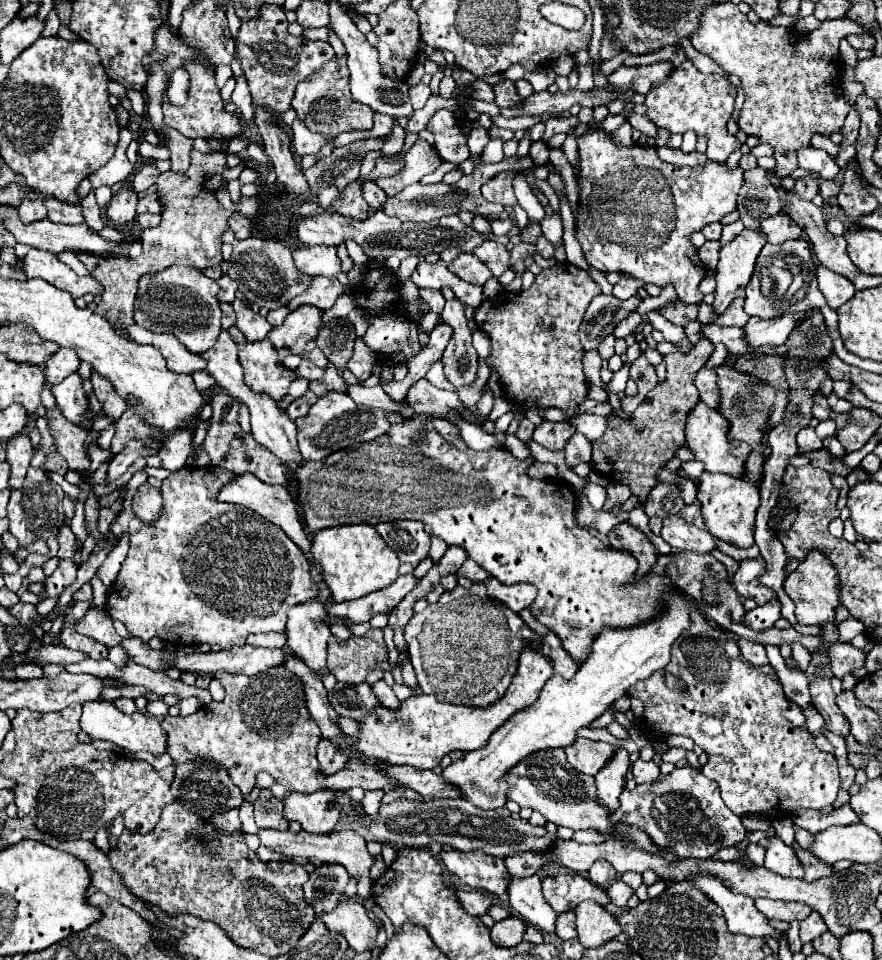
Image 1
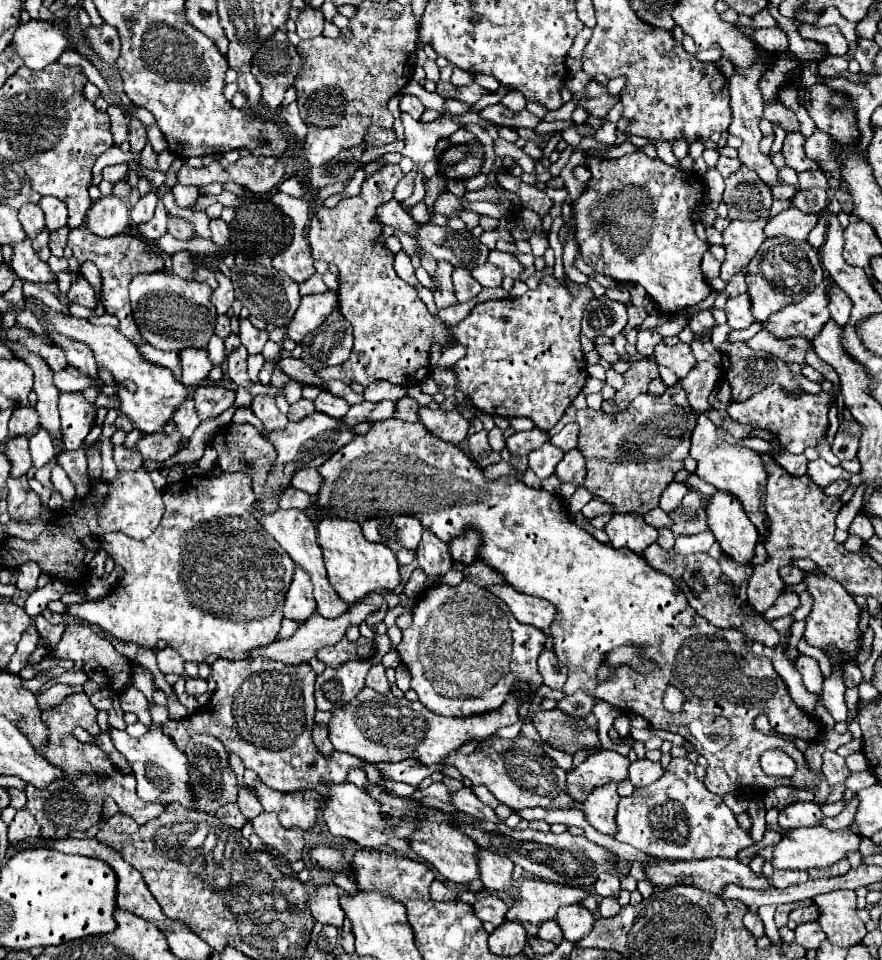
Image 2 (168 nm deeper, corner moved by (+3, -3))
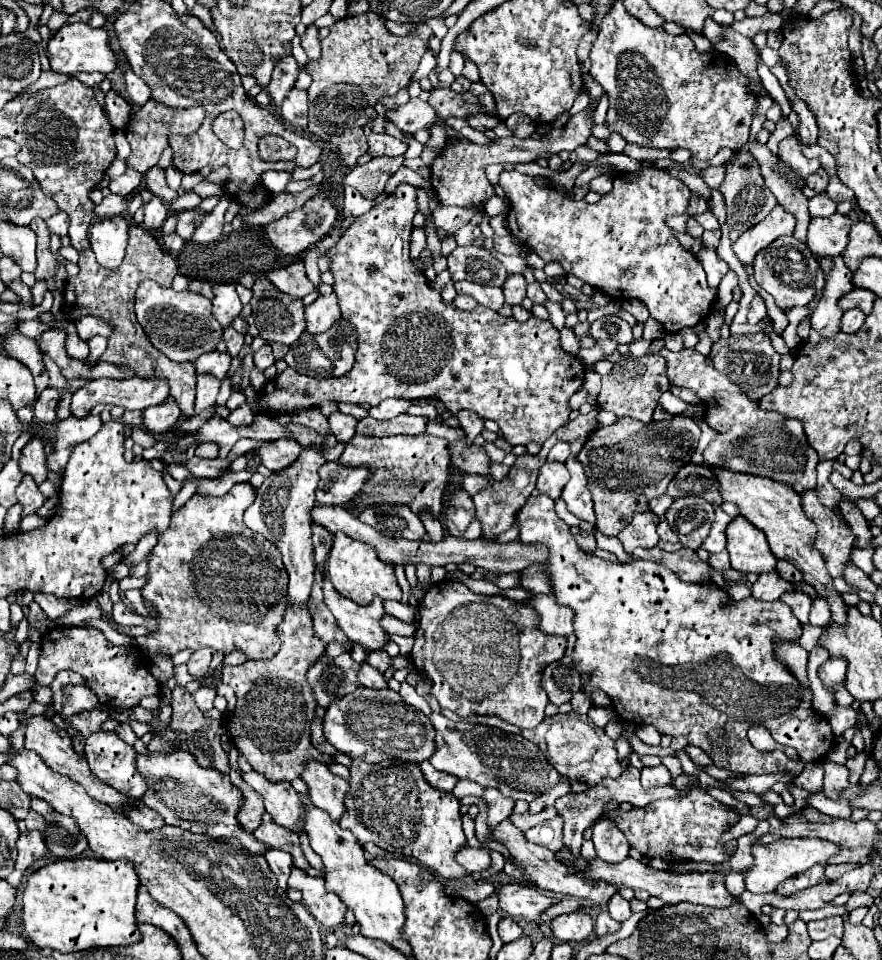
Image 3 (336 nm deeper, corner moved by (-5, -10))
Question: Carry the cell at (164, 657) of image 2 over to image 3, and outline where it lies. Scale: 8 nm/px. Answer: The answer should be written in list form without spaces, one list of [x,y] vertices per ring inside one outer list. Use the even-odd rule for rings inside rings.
[[[198,649],[192,653],[190,661],[188,661],[188,671],[194,675],[194,679],[200,679],[208,673],[210,667],[210,659],[212,659],[212,649]]]

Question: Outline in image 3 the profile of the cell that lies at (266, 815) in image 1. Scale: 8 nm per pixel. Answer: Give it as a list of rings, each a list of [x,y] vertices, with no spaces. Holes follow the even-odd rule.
[[[274,821],[272,823],[262,823],[256,831],[254,831],[254,837],[274,849],[282,849],[286,853],[292,855],[292,861],[298,869],[304,869],[308,871],[310,869],[310,863],[306,861],[302,849],[300,849],[300,839],[298,839],[298,833],[296,831],[290,831],[286,827],[280,827],[276,825]]]

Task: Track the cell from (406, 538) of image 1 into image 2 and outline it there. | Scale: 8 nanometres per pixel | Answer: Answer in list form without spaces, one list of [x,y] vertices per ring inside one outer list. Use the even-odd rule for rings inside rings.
[[[384,516],[360,524],[368,542],[388,546],[392,552],[402,548],[416,550],[422,538],[422,524],[414,516]]]

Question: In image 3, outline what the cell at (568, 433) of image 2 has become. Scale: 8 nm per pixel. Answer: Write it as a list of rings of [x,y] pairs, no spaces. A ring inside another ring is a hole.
[[[556,443],[550,449],[550,453],[548,453],[548,461],[560,461],[560,463],[564,463],[568,459],[568,455],[570,455],[568,443]]]

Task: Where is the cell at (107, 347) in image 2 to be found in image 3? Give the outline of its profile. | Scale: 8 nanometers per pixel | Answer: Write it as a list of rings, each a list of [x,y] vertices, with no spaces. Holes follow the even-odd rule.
[[[172,397],[168,399],[168,403],[162,403],[160,407],[148,407],[142,413],[144,413],[142,429],[146,429],[152,435],[168,433],[168,429],[172,429],[180,421],[180,415],[182,415]]]

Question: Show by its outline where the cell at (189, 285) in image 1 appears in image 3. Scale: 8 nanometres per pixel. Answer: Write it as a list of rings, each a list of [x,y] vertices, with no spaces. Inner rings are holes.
[[[150,279],[140,283],[136,291],[134,313],[154,347],[172,361],[196,361],[202,353],[214,351],[218,339],[222,337],[222,327],[212,315],[210,299],[190,291],[176,293],[174,289],[164,289]]]

